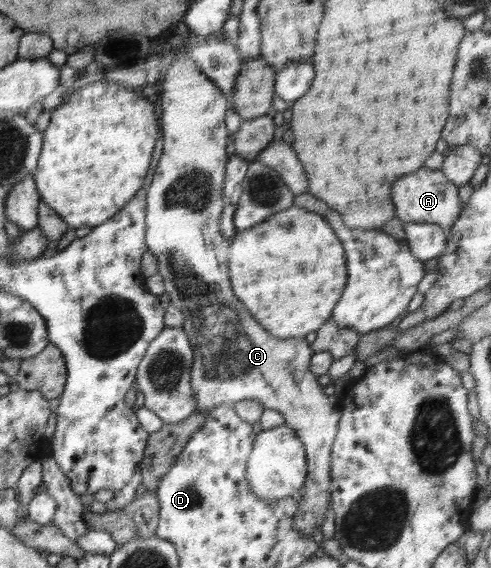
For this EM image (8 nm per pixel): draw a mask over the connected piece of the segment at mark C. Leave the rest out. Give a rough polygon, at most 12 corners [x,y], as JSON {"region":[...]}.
{"region":[[175,57],[145,244],[185,317],[199,413],[259,399],[307,455],[322,529],[339,397],[231,291],[227,99]]}

